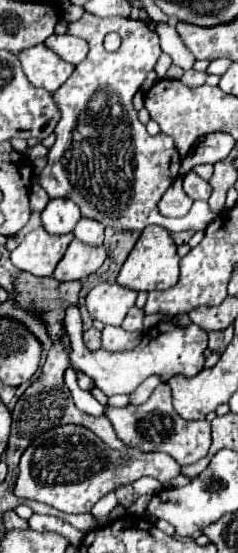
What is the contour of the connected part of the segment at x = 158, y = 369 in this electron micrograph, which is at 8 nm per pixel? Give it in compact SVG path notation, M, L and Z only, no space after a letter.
M69 306L65 310L65 330L71 338L71 366L75 370L85 372L89 378L93 378L95 386L101 388L107 396L113 394L131 394L147 376L159 374L165 382L175 376L195 376L205 366L205 348L207 348L207 332L195 324L189 324L187 328L177 326L175 322L159 322L157 326L145 330L141 344L133 350L125 352L107 352L107 350L95 350L91 352L81 338L81 314L77 306Z

